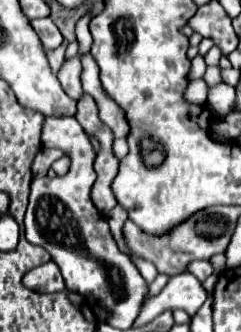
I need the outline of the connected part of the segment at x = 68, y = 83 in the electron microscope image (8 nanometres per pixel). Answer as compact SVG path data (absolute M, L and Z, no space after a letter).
M78 55L66 59L58 71L58 79L64 87L64 91L72 97L72 99L78 99L82 95L82 87L80 87L80 71L82 71L82 65L80 65L80 59Z

